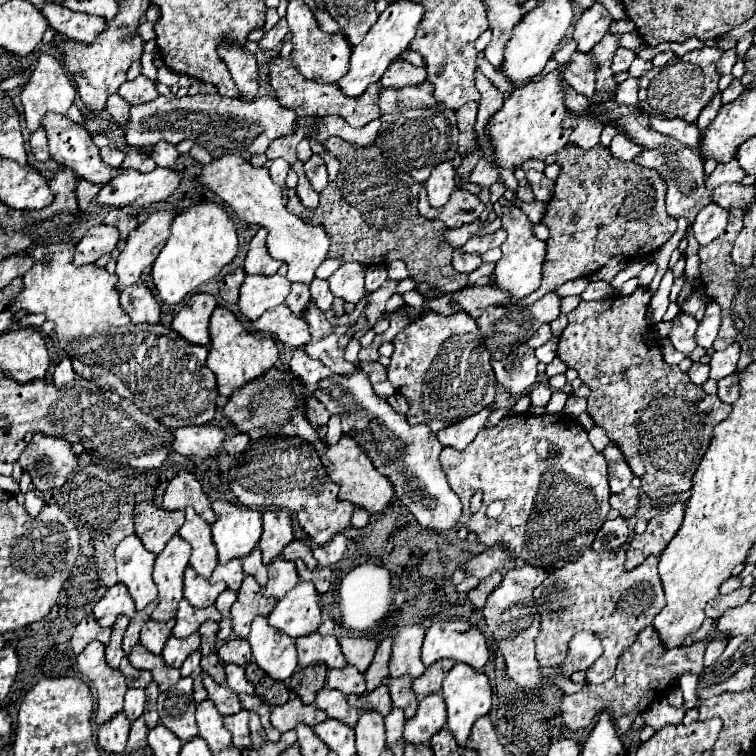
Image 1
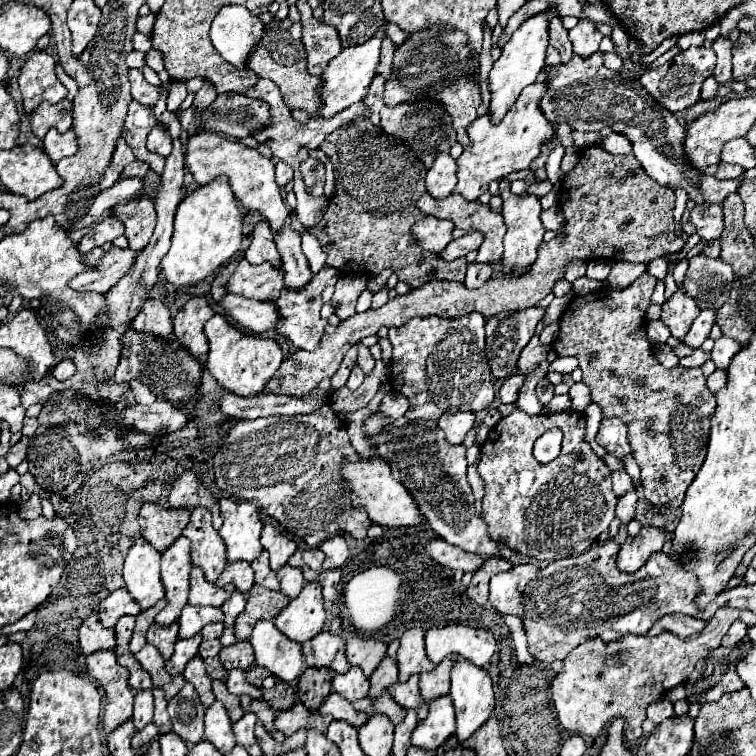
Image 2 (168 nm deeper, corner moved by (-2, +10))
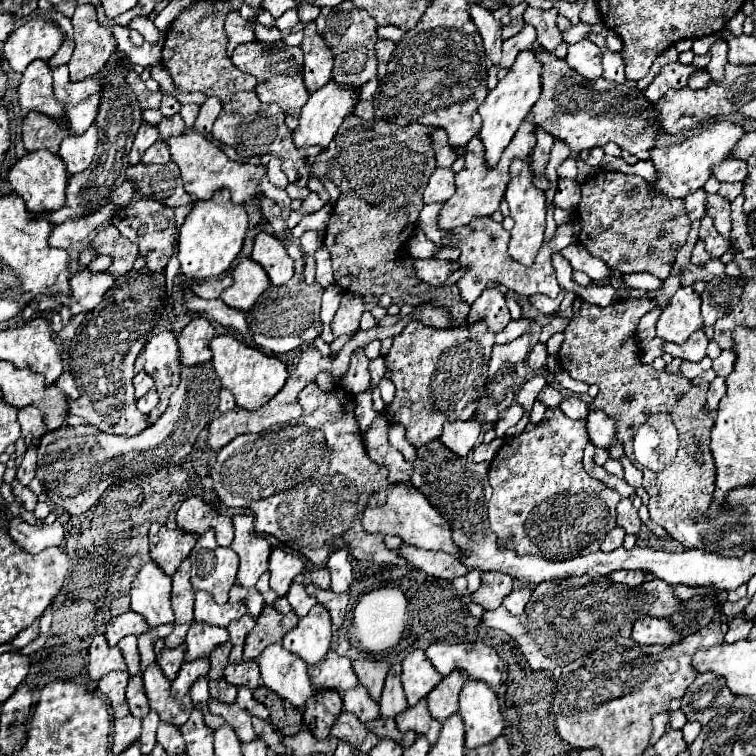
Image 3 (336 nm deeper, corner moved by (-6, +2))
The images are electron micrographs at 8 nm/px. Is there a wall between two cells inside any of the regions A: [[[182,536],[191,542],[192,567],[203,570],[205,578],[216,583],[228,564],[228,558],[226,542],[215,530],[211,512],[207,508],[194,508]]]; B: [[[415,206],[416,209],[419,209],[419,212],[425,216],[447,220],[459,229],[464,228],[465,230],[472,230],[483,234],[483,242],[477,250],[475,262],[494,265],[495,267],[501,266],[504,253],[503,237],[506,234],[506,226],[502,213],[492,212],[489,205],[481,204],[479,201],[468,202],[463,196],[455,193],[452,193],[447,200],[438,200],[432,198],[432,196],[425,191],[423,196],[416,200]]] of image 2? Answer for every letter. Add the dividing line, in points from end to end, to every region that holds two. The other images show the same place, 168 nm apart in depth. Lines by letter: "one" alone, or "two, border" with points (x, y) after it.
A: one
B: one

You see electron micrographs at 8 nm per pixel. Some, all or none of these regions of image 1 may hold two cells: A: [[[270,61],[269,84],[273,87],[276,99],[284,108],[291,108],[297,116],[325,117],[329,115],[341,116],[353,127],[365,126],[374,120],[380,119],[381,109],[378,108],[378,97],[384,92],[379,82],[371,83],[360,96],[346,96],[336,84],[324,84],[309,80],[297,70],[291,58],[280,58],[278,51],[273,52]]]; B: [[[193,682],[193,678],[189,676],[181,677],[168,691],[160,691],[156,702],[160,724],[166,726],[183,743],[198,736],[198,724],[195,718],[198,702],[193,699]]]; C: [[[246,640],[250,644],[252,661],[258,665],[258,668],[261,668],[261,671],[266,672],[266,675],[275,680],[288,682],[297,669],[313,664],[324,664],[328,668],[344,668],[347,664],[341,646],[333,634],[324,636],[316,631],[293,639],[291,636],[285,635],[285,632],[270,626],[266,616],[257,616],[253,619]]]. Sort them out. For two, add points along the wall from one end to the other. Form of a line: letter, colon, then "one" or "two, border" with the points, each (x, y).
A: one
B: one
C: two, border (295, 639), (294, 644), (297, 665), (299, 667)

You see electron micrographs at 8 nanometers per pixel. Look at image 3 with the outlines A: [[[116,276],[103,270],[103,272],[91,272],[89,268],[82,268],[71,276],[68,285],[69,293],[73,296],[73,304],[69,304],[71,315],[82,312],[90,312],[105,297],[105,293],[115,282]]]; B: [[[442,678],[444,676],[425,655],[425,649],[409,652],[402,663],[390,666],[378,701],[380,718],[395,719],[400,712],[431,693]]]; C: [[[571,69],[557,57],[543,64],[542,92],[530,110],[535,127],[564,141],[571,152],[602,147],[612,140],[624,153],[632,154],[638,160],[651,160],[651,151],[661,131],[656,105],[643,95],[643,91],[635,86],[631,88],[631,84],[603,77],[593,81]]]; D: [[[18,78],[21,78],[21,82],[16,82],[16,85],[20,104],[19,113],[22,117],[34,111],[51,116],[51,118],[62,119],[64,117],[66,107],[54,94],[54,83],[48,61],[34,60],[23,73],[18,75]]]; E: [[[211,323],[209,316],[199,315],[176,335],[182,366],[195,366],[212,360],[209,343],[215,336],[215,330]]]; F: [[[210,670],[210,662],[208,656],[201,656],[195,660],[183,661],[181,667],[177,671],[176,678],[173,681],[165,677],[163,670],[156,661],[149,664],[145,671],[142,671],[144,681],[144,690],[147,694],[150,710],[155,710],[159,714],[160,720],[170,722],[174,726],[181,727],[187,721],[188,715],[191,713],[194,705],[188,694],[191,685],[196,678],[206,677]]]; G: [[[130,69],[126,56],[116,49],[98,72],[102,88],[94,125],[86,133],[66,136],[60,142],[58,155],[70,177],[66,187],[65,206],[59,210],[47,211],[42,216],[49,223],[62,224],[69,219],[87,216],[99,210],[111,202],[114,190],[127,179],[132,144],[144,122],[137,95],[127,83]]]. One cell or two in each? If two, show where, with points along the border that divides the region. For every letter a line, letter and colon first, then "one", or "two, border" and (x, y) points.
A: one
B: two, border (402, 663), (400, 681), (408, 706)
C: one
D: one
E: one
F: two, border (171, 681), (169, 692), (172, 695), (181, 697), (185, 693), (187, 694)
G: two, border (94, 124), (97, 128), (97, 142), (91, 161), (81, 171), (70, 175)

